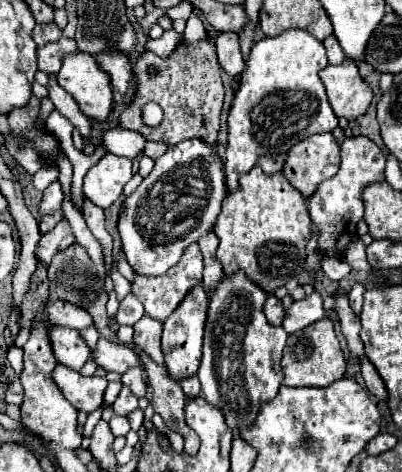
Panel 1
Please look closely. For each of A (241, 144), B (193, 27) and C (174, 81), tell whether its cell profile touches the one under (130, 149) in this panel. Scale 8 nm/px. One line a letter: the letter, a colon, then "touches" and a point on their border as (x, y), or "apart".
A: apart
B: apart
C: touches (134, 130)

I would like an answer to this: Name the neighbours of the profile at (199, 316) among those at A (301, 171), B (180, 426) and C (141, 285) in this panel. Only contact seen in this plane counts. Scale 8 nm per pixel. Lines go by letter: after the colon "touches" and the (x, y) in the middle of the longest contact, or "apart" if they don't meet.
A: apart
B: touches (169, 373)
C: touches (181, 299)

